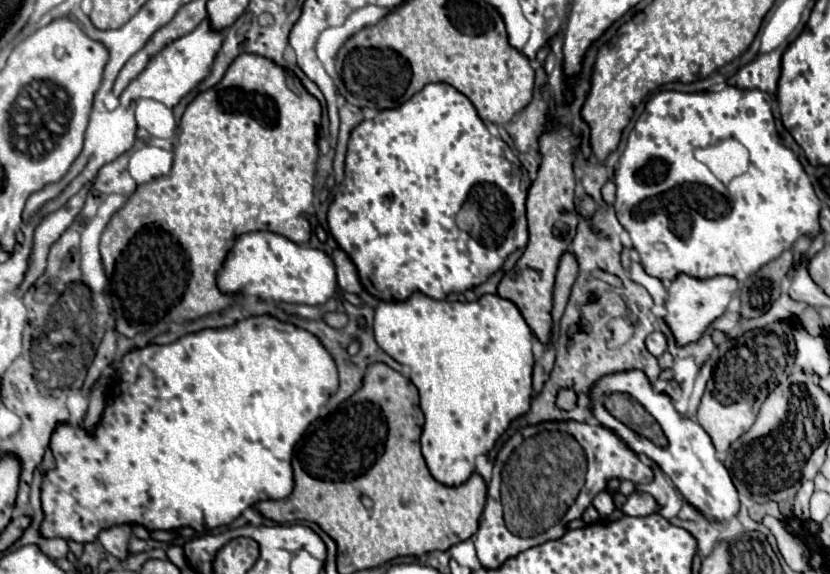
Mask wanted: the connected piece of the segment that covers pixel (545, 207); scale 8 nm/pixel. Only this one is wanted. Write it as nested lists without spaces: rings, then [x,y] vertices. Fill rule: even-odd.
[[[556,125],[556,131],[546,131],[540,137],[542,145],[542,165],[538,169],[538,179],[528,189],[526,201],[526,215],[528,215],[528,231],[530,239],[528,245],[512,271],[504,275],[498,285],[498,295],[502,299],[510,299],[530,325],[532,333],[538,337],[540,343],[548,345],[552,337],[552,291],[554,291],[554,277],[558,271],[558,261],[562,253],[570,247],[572,237],[578,225],[578,211],[576,211],[576,197],[574,197],[574,155],[572,149],[578,145],[578,139],[572,133]]]

